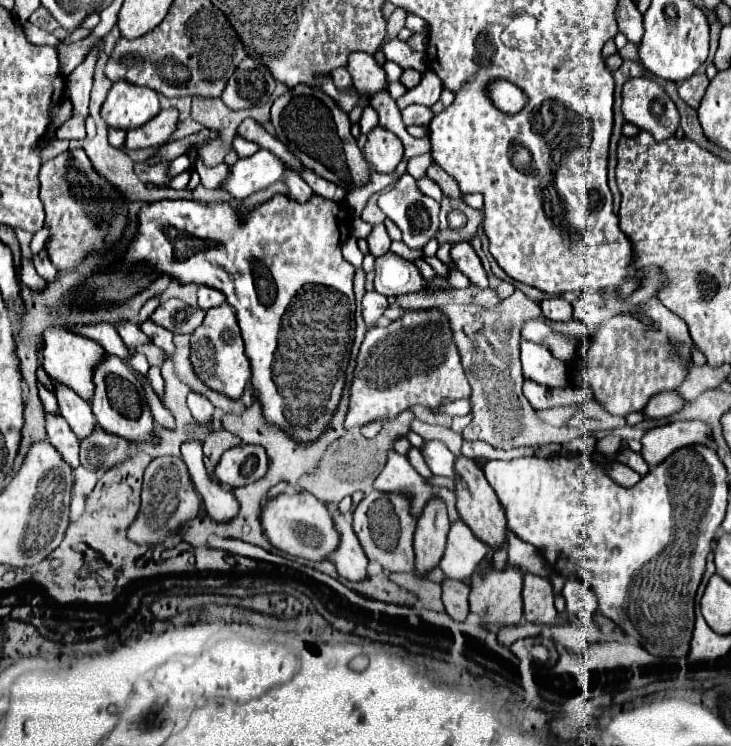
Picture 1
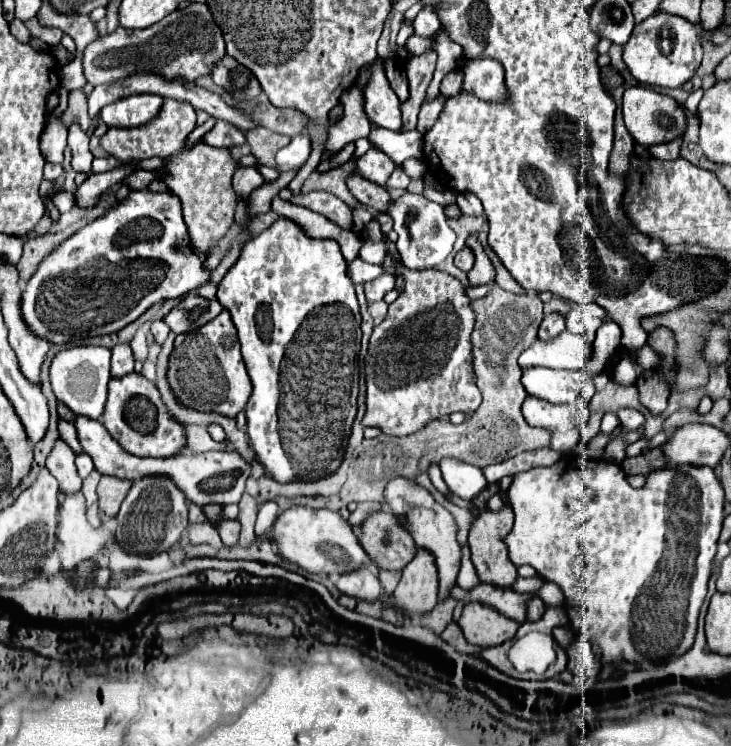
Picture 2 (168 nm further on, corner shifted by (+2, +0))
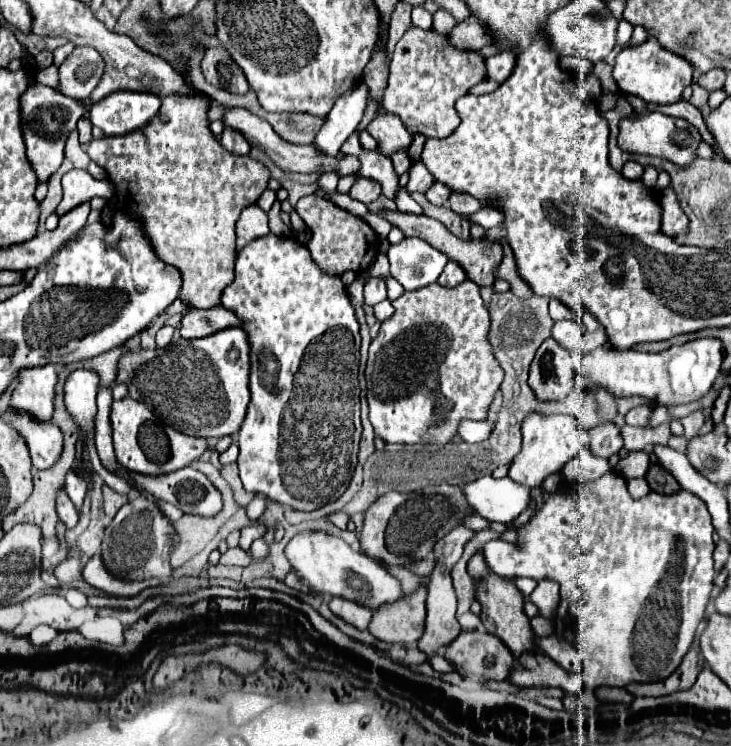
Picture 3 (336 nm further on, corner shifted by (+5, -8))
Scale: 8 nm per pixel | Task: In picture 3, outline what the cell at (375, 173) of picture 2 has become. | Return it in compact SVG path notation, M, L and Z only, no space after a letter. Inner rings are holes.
M363 176L353 184L353 188L349 192L351 198L355 198L355 200L359 200L363 204L369 204L369 202L377 200L379 194L381 194L381 184L377 180L373 180L373 178L363 178Z

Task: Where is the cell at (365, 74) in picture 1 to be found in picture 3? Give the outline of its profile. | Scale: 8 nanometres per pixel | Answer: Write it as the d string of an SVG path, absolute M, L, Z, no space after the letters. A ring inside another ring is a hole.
M387 110L375 112L371 124L367 126L367 132L377 140L379 150L385 156L391 156L399 148L409 148L413 140L413 136L407 132L401 118L397 118L395 114Z

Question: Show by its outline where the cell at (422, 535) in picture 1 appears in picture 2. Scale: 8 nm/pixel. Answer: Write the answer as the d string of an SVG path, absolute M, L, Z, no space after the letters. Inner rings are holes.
M418 548L392 596L384 594L384 604L402 614L426 614L438 604L438 570L428 550Z

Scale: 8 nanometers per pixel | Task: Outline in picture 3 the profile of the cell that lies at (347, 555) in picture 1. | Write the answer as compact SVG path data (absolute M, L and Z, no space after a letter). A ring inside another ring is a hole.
M333 596L331 602L329 602L329 608L341 616L345 622L357 626L359 630L365 630L369 626L369 620L371 620L371 614L373 610L367 608L367 606L361 606L357 602L351 602L347 598L339 598L339 596Z

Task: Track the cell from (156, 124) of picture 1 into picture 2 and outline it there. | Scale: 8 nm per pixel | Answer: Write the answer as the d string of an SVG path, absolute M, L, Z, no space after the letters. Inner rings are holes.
M164 100L160 114L144 126L138 128L108 128L108 132L100 138L100 146L114 158L130 162L142 158L162 158L164 166L158 168L162 172L162 182L168 190L180 198L182 216L188 228L188 246L202 254L202 260L212 254L218 242L226 236L230 226L234 224L236 204L240 196L232 188L232 176L240 164L232 158L226 148L212 148L206 142L196 142L192 146L192 158L188 158L186 138L196 128L196 110L188 102Z

